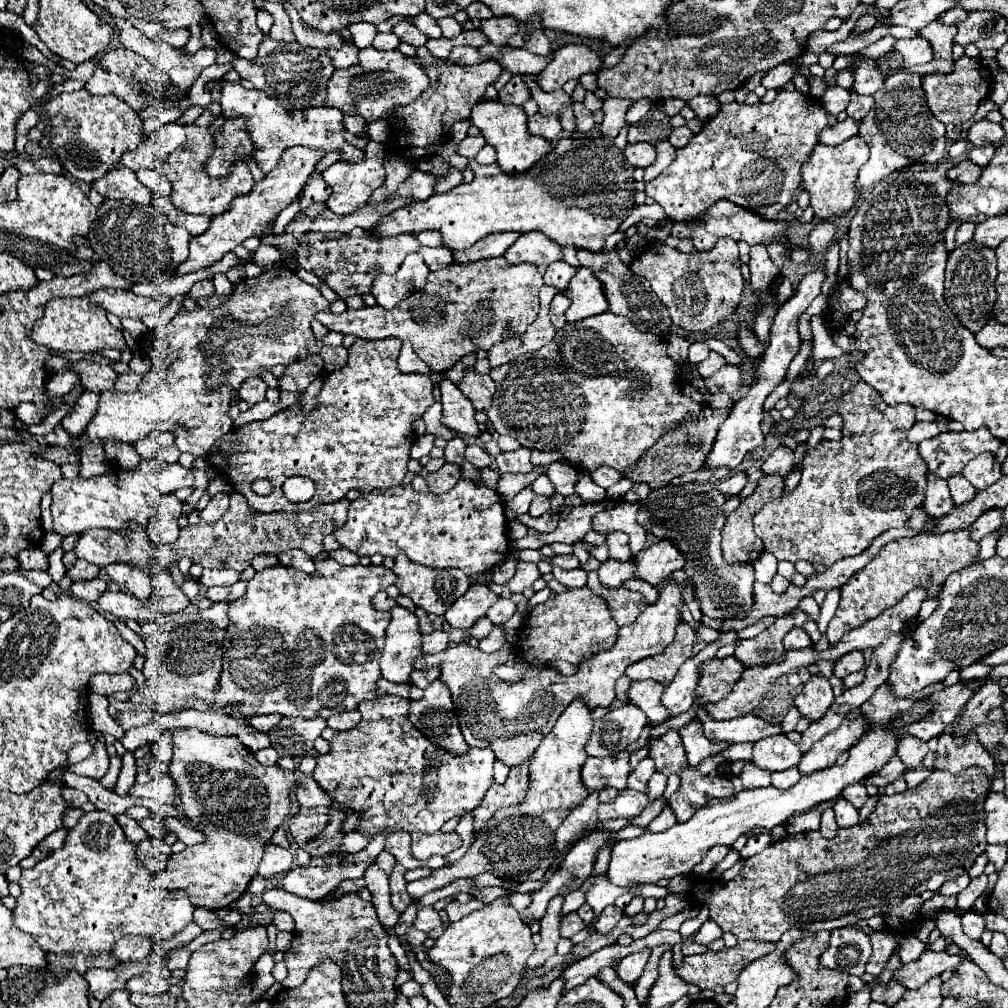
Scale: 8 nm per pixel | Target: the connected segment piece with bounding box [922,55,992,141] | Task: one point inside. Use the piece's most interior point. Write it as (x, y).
(954, 98)

